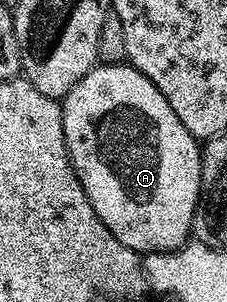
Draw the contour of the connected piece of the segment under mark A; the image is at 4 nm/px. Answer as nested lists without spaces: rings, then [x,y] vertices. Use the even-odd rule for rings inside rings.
[[[98,65],[88,71],[76,85],[65,94],[61,103],[61,116],[63,117],[63,133],[65,144],[69,150],[69,160],[73,166],[73,172],[79,177],[83,185],[83,193],[87,193],[87,201],[91,201],[91,209],[111,229],[123,245],[127,245],[135,252],[148,253],[150,251],[176,251],[177,248],[185,246],[193,229],[193,218],[197,202],[201,196],[201,148],[202,144],[185,128],[183,121],[175,117],[175,109],[167,105],[167,97],[155,89],[155,85],[143,73],[139,73],[134,67],[128,65]]]

